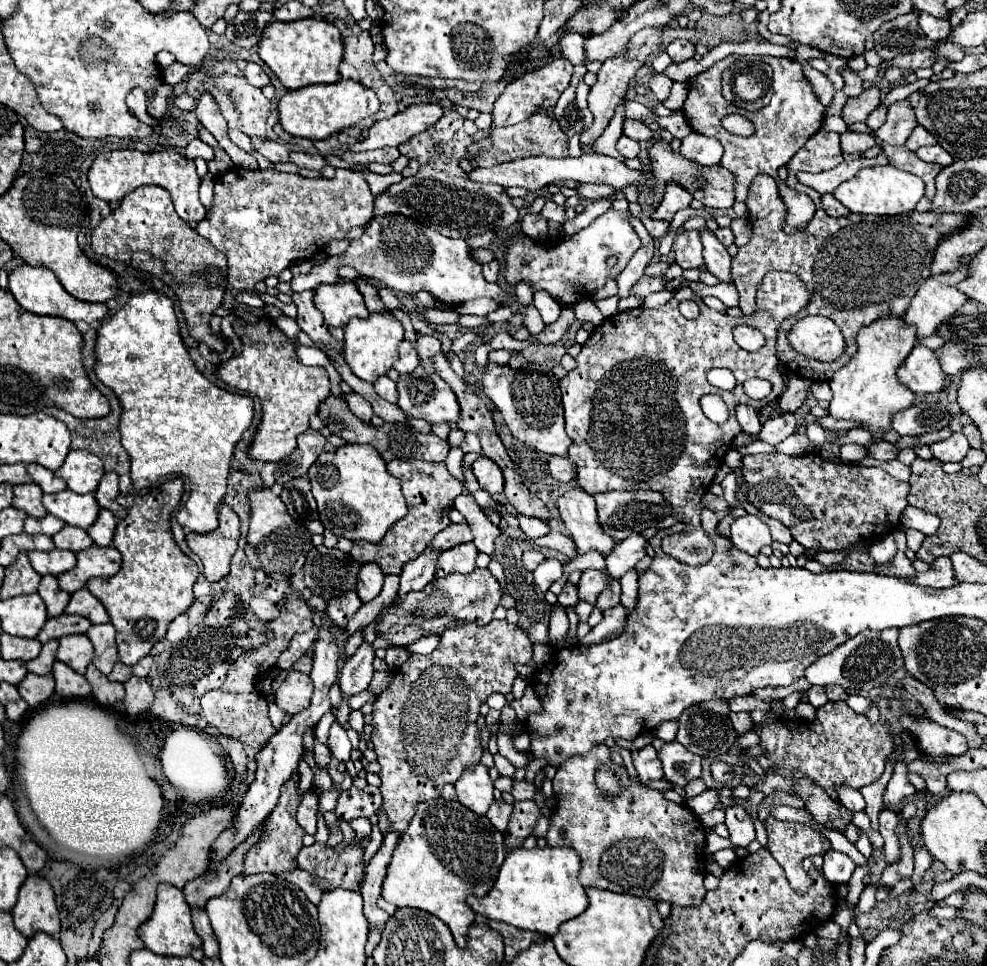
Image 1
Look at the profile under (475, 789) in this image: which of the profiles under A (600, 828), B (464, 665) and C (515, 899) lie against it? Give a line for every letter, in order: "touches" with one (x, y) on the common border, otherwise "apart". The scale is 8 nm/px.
A: apart
B: touches (463, 771)
C: apart

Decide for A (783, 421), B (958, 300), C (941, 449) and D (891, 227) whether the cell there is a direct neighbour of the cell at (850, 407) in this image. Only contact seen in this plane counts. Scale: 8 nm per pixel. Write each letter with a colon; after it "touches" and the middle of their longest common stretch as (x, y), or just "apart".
A: apart
B: touches (912, 325)
C: apart
D: touches (856, 341)

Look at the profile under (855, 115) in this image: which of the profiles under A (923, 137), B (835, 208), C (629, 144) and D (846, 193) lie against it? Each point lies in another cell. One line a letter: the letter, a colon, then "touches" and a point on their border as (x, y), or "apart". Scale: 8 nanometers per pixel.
A: apart
B: apart
C: apart
D: apart

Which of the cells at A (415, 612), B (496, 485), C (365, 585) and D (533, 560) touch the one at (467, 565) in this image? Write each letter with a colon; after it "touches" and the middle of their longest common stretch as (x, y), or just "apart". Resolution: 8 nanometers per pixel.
A: touches (455, 573)
B: apart
C: apart
D: apart

